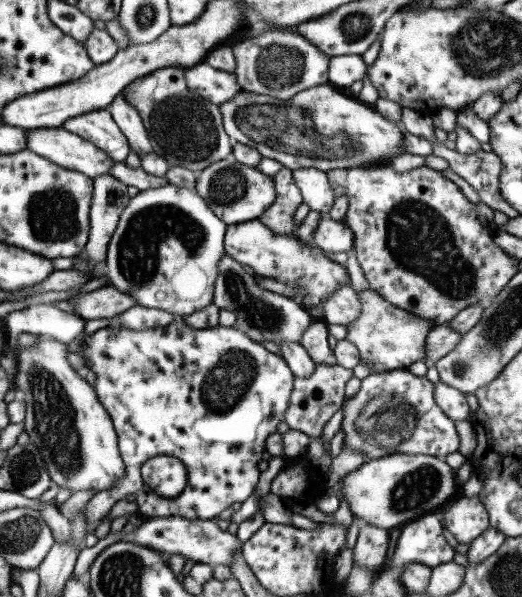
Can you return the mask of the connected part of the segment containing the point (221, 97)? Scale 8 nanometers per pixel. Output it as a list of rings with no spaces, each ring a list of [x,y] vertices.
[[[203,62],[185,69],[184,82],[186,89],[196,91],[201,98],[218,106],[232,100],[240,91],[232,73],[216,70]]]

